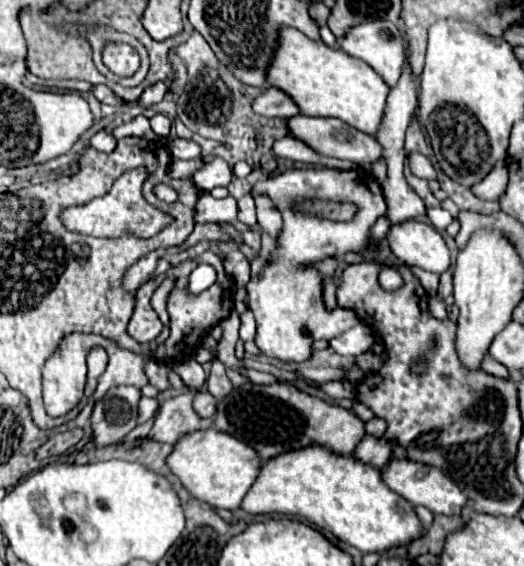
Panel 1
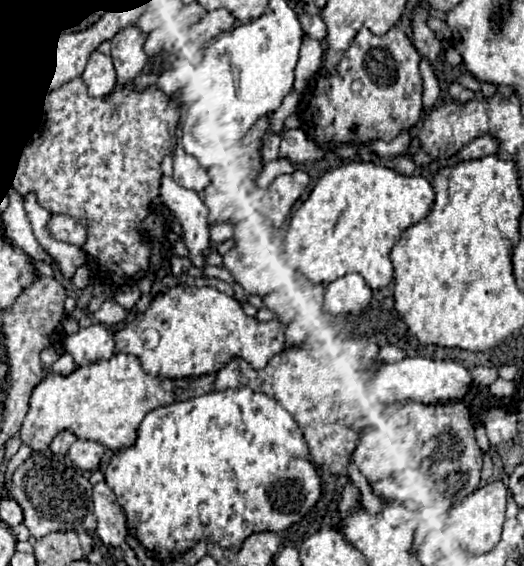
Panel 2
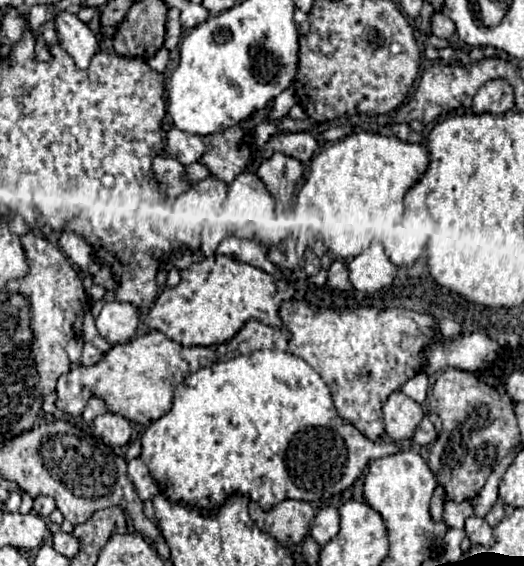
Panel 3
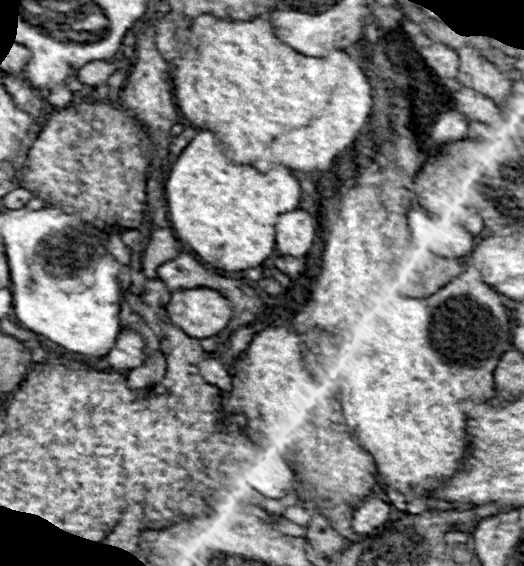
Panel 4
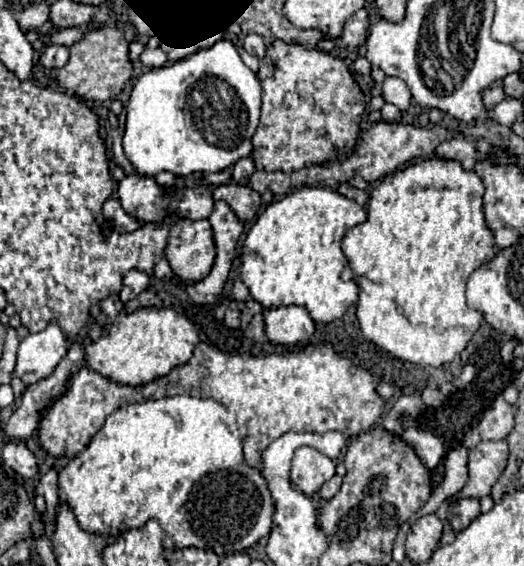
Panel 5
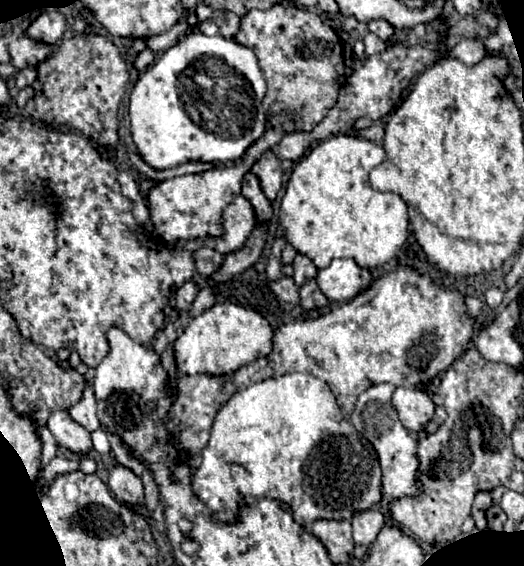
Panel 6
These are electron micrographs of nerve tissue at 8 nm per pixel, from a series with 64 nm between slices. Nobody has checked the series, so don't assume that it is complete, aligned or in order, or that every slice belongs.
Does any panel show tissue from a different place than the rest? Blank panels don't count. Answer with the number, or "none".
1

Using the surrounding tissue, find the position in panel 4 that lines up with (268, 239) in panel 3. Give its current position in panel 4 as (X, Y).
(233, 320)

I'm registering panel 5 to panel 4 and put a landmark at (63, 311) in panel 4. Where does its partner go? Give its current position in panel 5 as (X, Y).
(158, 119)

